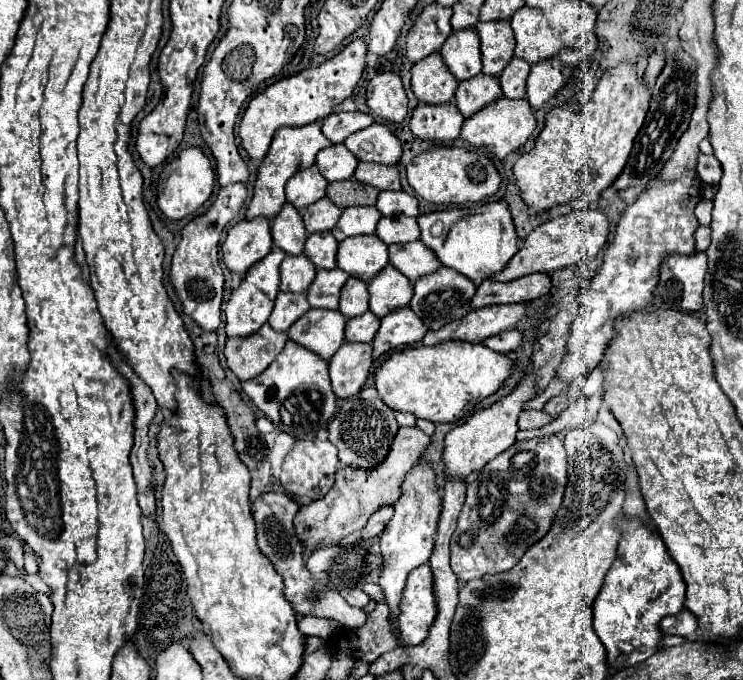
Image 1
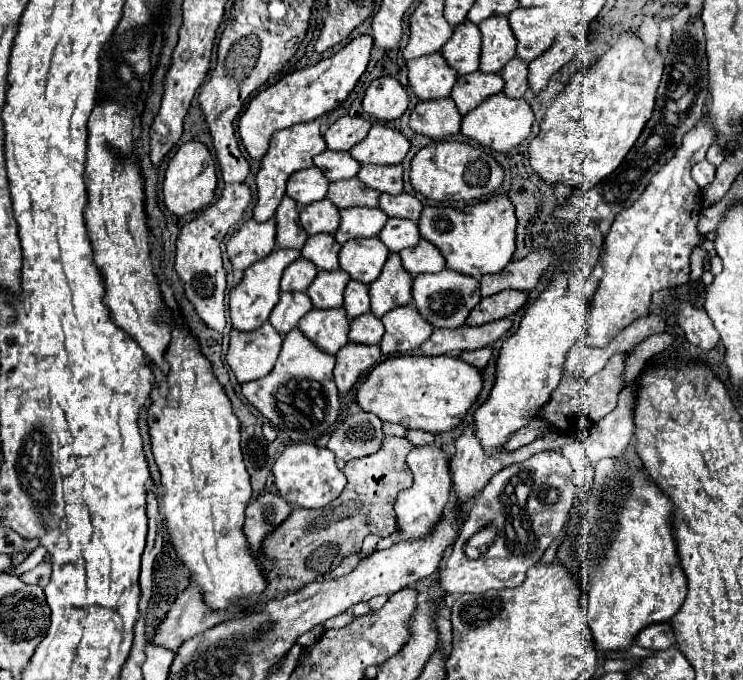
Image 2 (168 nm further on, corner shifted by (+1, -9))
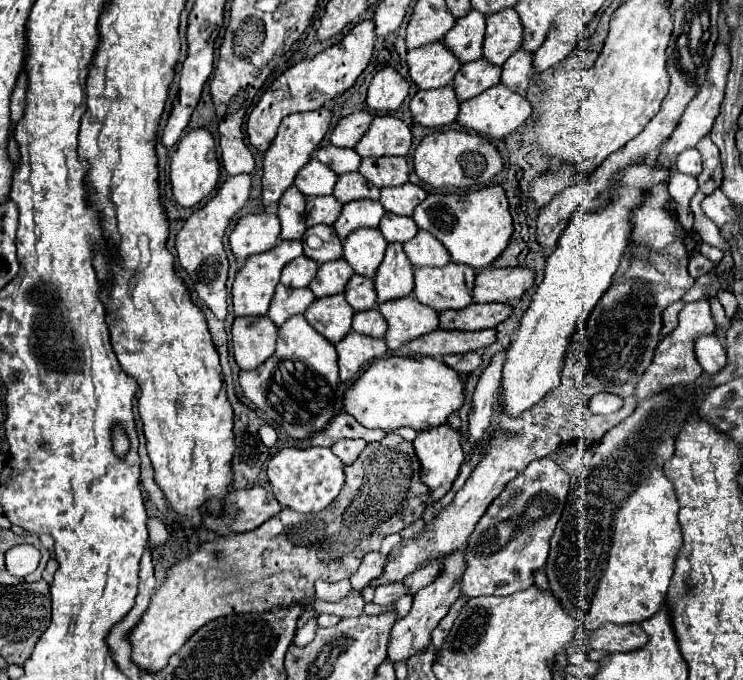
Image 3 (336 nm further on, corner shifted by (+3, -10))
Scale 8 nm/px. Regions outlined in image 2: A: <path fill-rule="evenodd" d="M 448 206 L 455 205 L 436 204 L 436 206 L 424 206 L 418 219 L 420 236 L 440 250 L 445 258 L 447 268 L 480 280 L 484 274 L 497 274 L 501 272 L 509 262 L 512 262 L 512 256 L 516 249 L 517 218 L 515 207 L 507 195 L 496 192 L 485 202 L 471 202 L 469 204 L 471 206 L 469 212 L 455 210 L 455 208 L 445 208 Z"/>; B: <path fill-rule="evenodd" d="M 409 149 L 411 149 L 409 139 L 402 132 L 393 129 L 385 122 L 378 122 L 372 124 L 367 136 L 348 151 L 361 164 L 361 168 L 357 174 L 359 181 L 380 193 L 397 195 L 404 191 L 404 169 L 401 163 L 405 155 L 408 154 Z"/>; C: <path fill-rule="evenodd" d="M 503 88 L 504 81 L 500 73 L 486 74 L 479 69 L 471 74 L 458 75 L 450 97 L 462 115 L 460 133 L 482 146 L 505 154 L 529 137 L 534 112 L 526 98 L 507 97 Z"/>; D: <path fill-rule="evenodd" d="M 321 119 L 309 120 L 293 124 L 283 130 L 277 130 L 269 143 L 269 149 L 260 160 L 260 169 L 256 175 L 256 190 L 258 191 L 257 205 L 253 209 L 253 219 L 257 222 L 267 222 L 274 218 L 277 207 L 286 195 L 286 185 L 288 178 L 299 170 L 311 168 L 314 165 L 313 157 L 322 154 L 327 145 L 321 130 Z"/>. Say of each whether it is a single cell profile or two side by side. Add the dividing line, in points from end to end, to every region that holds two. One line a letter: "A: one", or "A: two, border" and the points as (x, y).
A: one
B: two, border (361, 164), (368, 162), (400, 164)
C: two, border (502, 91), (493, 93), (462, 115)
D: one

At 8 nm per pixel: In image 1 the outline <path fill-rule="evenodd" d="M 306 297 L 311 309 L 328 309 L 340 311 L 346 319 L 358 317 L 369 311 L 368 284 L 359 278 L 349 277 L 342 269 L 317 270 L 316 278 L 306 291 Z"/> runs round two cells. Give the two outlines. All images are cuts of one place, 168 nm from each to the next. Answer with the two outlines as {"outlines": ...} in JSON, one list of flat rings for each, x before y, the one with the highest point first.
{"outlines":[[[339,268,317,270,314,282,305,293,310,308,336,311,339,308,341,289,348,279,349,274]],[[349,277,341,289,339,308,337,310,346,319,352,319,352,317,367,313,369,311,368,284,360,281,359,278]]]}

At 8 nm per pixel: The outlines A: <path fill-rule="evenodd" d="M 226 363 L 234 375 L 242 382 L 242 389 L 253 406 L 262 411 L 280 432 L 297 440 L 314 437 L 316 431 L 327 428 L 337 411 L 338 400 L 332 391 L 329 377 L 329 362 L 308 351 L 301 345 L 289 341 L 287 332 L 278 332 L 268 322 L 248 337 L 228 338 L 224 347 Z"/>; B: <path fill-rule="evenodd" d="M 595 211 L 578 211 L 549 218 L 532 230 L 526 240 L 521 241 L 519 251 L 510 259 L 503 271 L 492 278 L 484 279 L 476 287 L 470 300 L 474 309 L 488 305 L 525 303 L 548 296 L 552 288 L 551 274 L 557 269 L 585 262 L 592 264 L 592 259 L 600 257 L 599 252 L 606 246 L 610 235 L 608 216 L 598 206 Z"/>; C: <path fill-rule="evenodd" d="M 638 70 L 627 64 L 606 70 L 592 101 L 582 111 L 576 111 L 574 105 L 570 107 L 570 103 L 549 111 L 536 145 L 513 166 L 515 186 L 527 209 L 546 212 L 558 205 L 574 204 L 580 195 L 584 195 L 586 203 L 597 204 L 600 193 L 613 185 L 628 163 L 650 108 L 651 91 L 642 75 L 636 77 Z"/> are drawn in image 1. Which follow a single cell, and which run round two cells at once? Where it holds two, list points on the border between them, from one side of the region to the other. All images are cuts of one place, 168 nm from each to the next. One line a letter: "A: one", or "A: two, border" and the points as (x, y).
A: two, border (288, 339), (275, 359), (258, 376), (242, 382)
B: two, border (550, 274), (548, 272), (532, 272), (505, 281), (490, 278)
C: one

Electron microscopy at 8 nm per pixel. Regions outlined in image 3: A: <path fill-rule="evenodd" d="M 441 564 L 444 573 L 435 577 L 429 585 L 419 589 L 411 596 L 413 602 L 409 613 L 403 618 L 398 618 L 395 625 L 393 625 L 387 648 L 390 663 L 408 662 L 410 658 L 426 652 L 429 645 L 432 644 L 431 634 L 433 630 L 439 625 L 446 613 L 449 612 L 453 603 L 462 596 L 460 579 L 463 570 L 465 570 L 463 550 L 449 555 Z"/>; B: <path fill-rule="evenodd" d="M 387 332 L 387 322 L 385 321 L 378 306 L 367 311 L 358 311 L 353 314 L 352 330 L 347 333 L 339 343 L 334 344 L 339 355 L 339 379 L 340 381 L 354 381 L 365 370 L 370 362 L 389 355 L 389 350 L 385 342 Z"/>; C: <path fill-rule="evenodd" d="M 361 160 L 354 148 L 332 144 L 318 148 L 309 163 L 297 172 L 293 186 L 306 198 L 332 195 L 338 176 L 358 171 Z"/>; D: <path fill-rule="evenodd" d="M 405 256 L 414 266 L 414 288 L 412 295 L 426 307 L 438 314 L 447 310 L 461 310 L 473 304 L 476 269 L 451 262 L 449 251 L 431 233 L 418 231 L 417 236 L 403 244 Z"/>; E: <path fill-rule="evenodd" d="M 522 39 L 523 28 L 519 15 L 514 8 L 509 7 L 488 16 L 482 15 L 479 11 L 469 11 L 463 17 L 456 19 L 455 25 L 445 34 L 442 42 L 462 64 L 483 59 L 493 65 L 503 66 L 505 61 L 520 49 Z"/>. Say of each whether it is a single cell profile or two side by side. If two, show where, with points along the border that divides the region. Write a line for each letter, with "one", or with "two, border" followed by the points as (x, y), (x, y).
A: one
B: two, border (351, 330), (374, 338), (384, 338)
C: two, border (313, 157), (326, 166), (338, 175)
D: two, border (450, 262), (443, 266), (421, 266), (414, 268)
E: two, border (486, 16), (481, 49), (482, 58)

